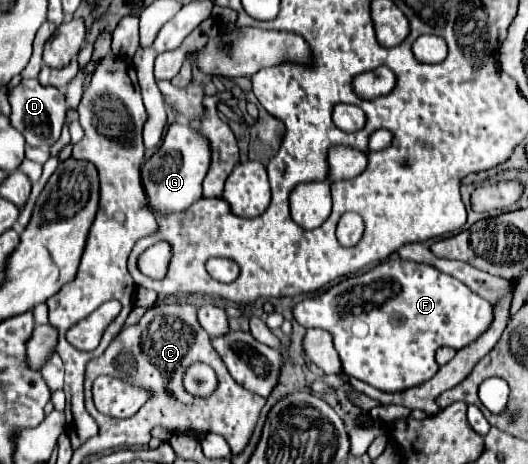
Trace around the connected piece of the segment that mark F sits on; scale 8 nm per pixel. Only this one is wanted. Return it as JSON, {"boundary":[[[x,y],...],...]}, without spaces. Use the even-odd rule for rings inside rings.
{"boundary":[[[390,258],[364,274],[350,276],[330,290],[296,304],[294,318],[304,328],[322,328],[332,332],[336,338],[334,346],[342,360],[342,370],[348,376],[354,376],[382,392],[402,392],[404,388],[412,388],[430,380],[438,372],[438,364],[434,360],[438,348],[450,346],[460,350],[478,340],[490,328],[494,312],[490,302],[476,296],[460,280],[426,264]]]}

